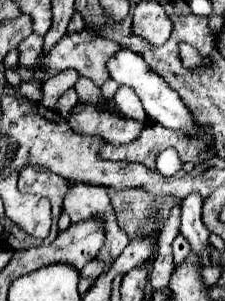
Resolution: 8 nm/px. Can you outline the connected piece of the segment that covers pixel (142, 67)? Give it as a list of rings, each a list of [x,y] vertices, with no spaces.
[[[122,48],[114,56],[108,58],[106,68],[108,68],[112,80],[116,80],[122,86],[130,86],[136,92],[136,96],[142,100],[144,110],[152,122],[162,124],[170,130],[178,130],[186,136],[192,136],[198,132],[198,124],[196,124],[194,116],[190,114],[190,108],[182,102],[182,98],[178,98],[178,94],[174,94],[174,88],[160,74],[154,74],[154,70],[150,70],[150,66],[146,66],[146,62],[142,62],[140,54],[134,54],[132,50]]]

